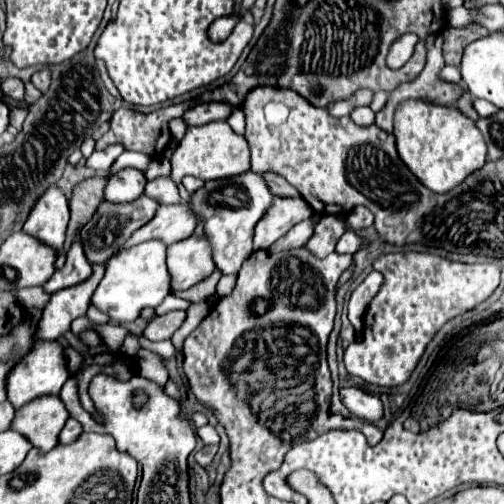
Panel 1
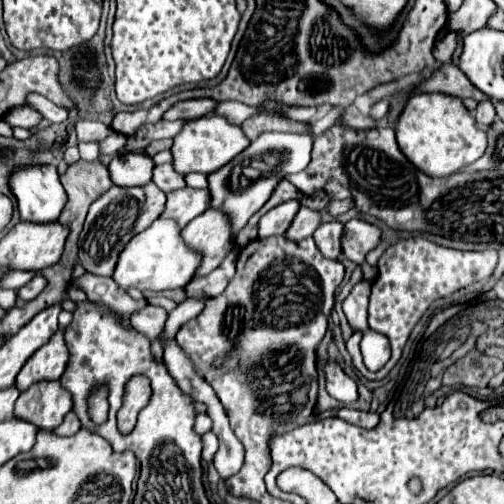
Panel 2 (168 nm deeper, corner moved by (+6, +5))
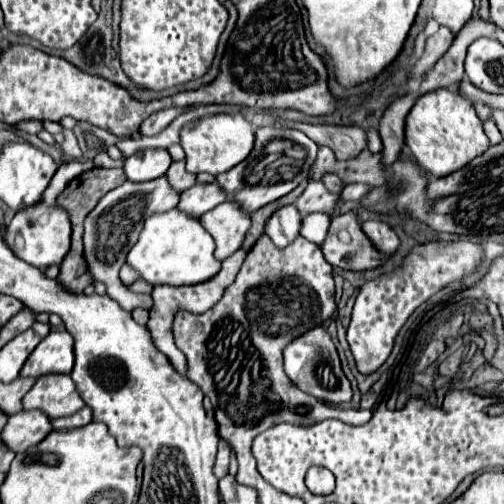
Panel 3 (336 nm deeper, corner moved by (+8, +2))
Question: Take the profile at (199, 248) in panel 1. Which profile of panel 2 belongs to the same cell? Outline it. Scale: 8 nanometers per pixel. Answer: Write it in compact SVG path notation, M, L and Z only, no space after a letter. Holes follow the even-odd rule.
M208 208L202 216L196 216L184 230L182 238L190 248L204 254L198 276L210 274L222 264L226 254L234 248L234 234L230 230L230 218L216 208Z

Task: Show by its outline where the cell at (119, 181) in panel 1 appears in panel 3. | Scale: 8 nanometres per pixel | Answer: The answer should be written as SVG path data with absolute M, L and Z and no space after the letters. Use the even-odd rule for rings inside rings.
M146 149L146 151L138 151L130 157L124 159L124 175L128 181L140 183L140 181L152 181L164 175L164 171L168 171L172 159L168 155L168 151L162 149Z

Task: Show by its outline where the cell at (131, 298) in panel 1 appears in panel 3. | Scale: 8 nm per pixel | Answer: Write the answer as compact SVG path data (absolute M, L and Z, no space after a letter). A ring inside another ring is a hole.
M176 209L146 219L126 263L150 285L196 285L212 279L220 271L220 261L214 259L214 239L202 229L198 219Z

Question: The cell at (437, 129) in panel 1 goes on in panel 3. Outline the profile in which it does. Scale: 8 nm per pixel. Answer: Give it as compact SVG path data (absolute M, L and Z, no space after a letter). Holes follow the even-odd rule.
M436 89L432 93L422 95L410 109L404 131L406 147L410 149L414 161L434 177L444 177L452 171L458 171L474 157L482 155L490 145L482 129L482 121L478 119L472 107L472 101L448 89Z

